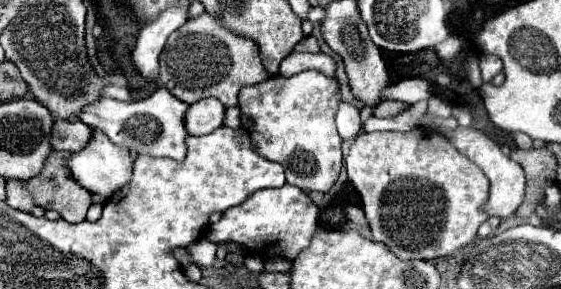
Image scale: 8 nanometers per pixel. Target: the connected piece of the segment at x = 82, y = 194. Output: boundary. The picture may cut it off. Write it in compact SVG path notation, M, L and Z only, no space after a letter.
M53 151L47 159L45 169L37 177L27 179L25 187L33 195L35 205L39 205L43 209L55 209L65 221L79 223L85 219L87 209L91 207L91 193L87 193L85 187L79 187L79 183L75 183L75 179L71 179L71 171L67 167L69 155L71 153L67 153L67 151Z

